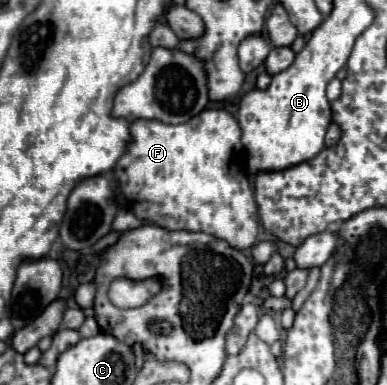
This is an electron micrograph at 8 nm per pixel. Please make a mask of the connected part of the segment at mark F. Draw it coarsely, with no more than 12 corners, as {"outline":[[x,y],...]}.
{"outline":[[231,113],[139,119],[117,161],[139,219],[255,245]]}

